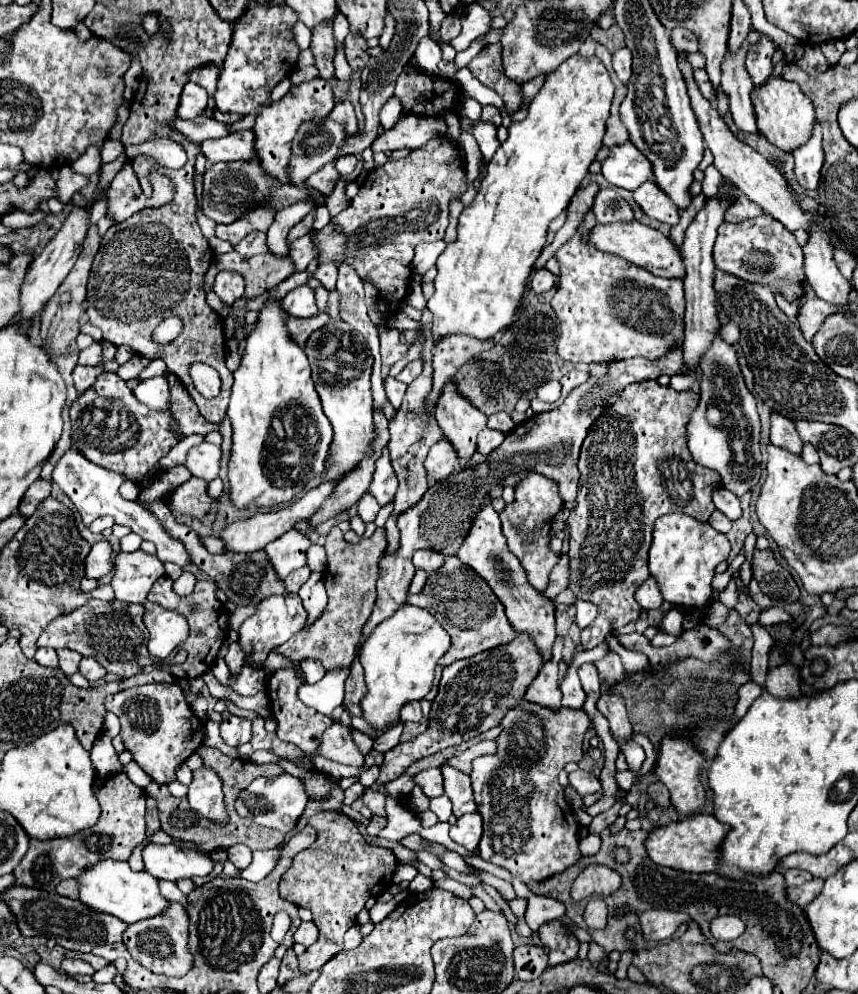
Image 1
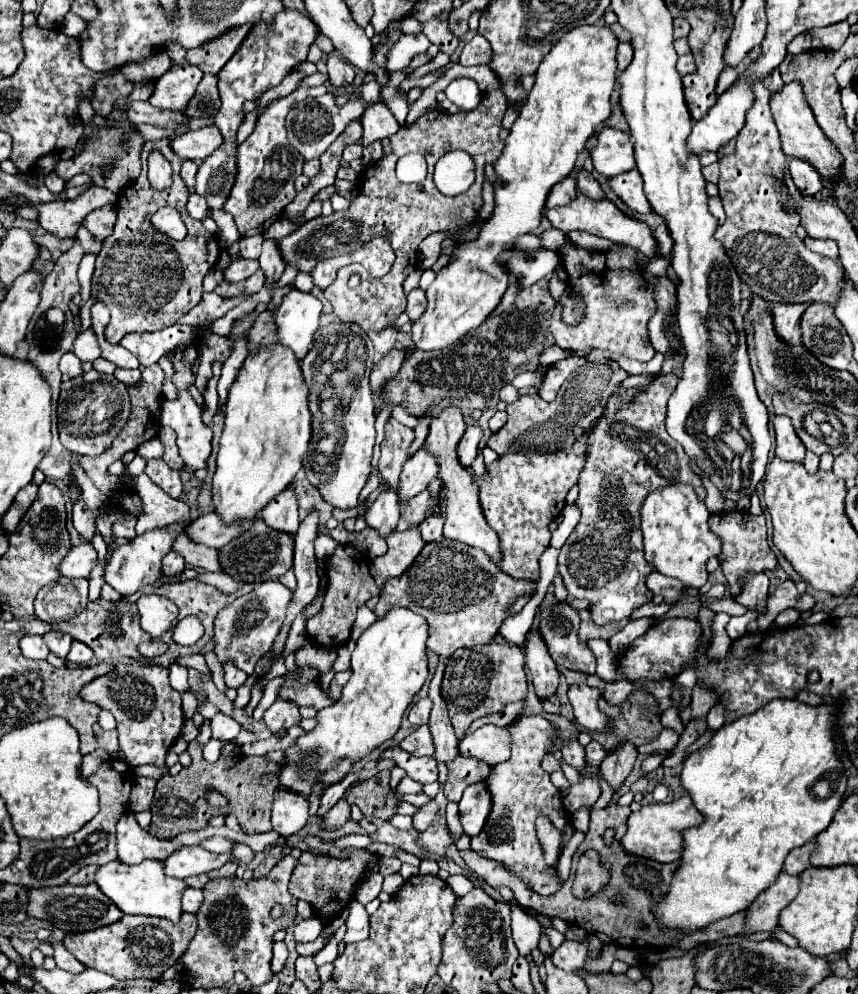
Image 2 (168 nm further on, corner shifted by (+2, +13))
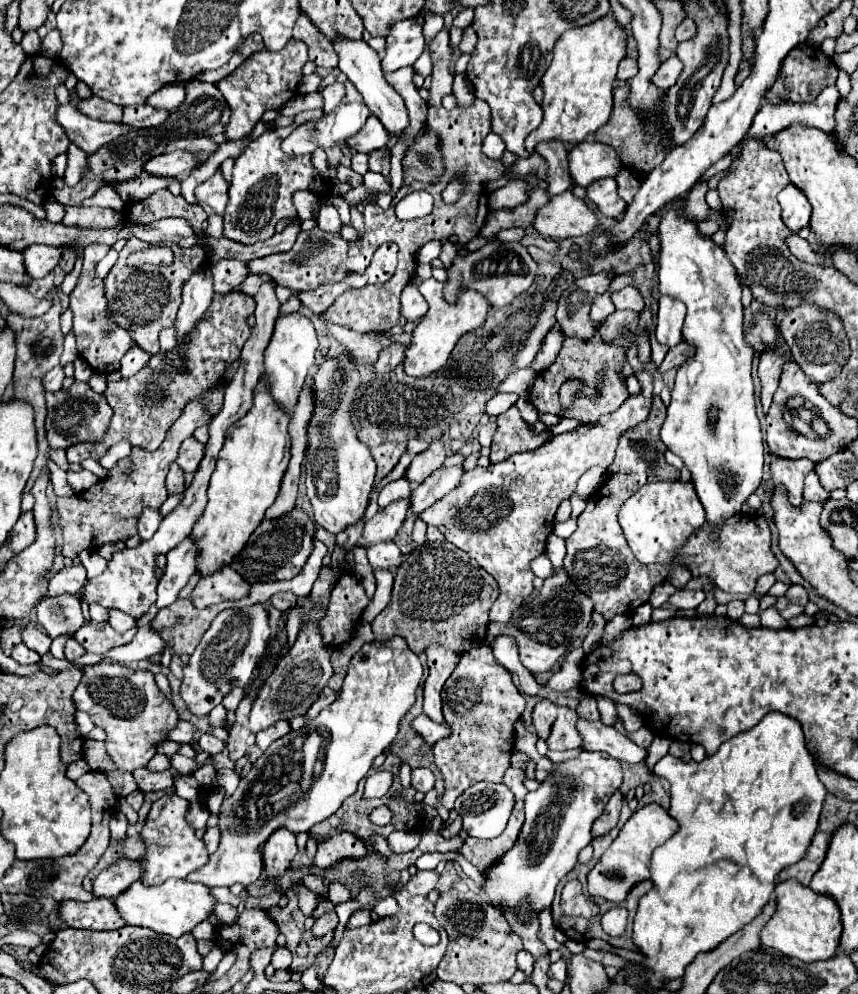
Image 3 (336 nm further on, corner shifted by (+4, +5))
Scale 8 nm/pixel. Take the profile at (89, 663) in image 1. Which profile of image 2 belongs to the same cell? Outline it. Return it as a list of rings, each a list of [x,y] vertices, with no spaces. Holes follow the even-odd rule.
[[[72,642],[72,648],[70,648],[70,654],[66,656],[66,660],[70,662],[70,664],[88,664],[90,660],[94,658],[94,652],[86,646],[86,644],[82,644],[82,642]]]

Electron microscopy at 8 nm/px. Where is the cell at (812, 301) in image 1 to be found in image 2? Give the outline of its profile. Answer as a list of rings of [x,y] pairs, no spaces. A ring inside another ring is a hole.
[[[776,304],[772,308],[772,314],[776,318],[776,332],[780,332],[782,340],[788,340],[792,344],[802,342],[802,330],[800,330],[800,318],[806,312],[810,304]]]

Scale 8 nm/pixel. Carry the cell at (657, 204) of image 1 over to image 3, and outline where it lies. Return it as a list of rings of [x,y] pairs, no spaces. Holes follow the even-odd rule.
[[[604,178],[604,180],[596,180],[586,188],[586,196],[596,204],[596,208],[610,218],[622,216],[626,202],[616,194],[616,182],[612,178]]]

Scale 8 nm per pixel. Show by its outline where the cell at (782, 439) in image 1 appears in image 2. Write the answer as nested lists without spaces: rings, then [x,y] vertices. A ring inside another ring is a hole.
[[[776,416],[774,430],[776,430],[776,456],[788,462],[802,462],[806,448],[798,438],[792,420],[788,416]]]

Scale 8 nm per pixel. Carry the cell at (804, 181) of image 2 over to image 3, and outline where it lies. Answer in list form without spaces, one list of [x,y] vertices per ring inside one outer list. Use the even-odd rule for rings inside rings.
[[[788,184],[778,194],[778,202],[782,206],[782,222],[786,224],[786,228],[790,232],[798,234],[802,228],[808,228],[812,208],[806,202],[806,196],[802,196],[802,192],[798,192],[798,188],[794,188],[794,184]]]

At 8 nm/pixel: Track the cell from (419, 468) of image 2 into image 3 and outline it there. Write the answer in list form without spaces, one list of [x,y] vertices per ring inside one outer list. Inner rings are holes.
[[[404,498],[404,500],[392,502],[384,510],[380,510],[372,520],[366,520],[362,538],[358,540],[356,546],[368,548],[368,546],[378,544],[378,542],[394,540],[396,532],[400,530],[402,522],[404,522],[404,518],[408,514],[408,506],[410,506],[410,500]]]

